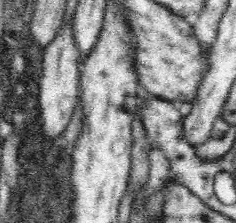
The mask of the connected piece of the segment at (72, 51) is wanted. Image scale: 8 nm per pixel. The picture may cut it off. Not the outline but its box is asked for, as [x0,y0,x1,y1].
[38,22,80,139]

